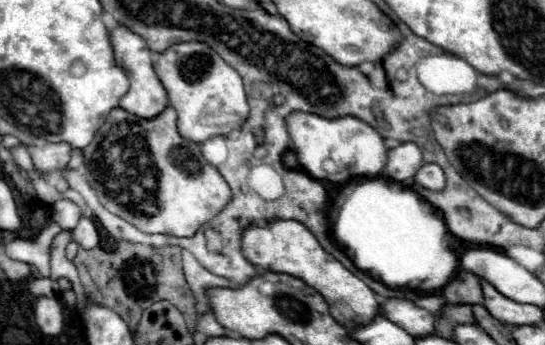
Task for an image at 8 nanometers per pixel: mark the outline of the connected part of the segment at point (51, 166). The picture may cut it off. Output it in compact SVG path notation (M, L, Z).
M59 142L59 144L43 144L43 146L27 146L35 168L45 174L51 170L63 170L67 168L69 162L69 150L71 146L67 142Z

